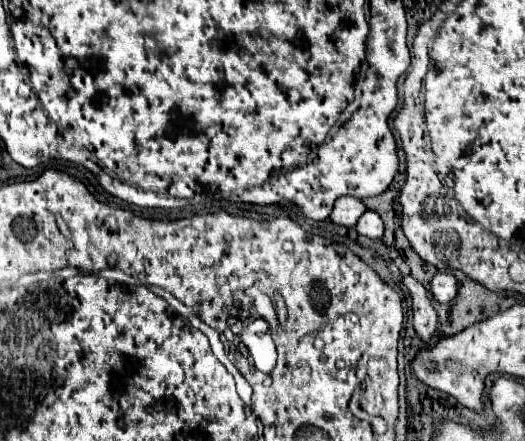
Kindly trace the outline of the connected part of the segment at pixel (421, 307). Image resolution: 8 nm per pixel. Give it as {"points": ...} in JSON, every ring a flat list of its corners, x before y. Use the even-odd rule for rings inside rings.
{"points":[[403,276,403,286,409,290,411,294,411,302,413,302,413,326,417,330,417,336,423,342,431,342,435,330,437,330,437,312,431,306,429,294,423,288,421,282,417,282,411,276]]}

